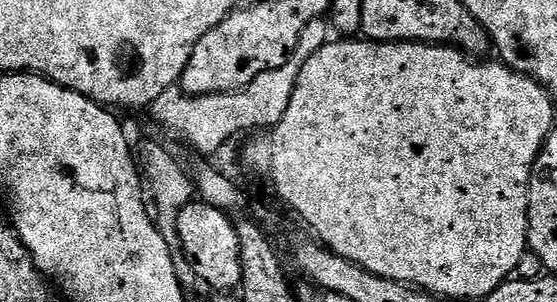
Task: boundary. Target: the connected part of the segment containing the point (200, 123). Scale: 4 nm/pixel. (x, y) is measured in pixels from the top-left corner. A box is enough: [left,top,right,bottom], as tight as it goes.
[149,18,328,156]

